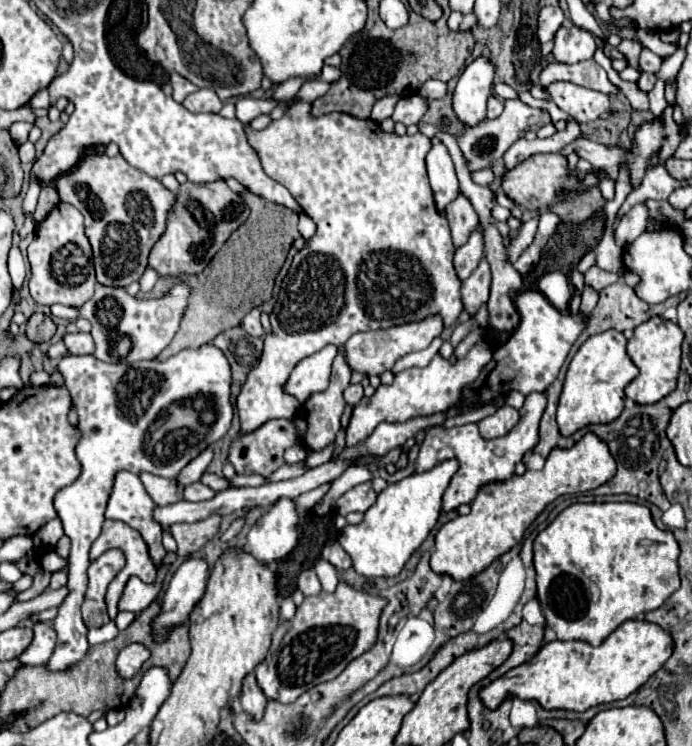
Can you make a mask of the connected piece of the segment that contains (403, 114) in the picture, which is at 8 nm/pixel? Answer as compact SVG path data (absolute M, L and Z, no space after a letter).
M413 94L413 96L407 96L405 102L401 100L397 104L393 118L397 122L403 122L405 126L409 126L409 124L417 124L425 112L427 112L427 100L419 94Z

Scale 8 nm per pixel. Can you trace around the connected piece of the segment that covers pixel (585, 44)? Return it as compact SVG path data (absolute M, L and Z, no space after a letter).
M561 26L555 36L553 54L555 54L557 62L575 64L581 60L591 60L595 50L597 50L597 44L595 44L593 34L579 30L575 26L571 26L571 28Z

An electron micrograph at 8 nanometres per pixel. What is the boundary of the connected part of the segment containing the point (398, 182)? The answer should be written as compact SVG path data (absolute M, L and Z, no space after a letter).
M299 102L281 120L273 120L259 132L247 126L247 138L257 150L263 170L293 194L303 212L317 224L317 230L305 242L305 248L295 254L289 274L283 278L277 304L269 316L273 330L265 336L261 362L249 372L237 396L243 434L257 430L267 420L295 416L301 404L283 392L283 384L303 358L327 344L339 348L357 332L421 322L435 314L443 318L445 326L451 326L463 310L461 280L453 268L451 232L447 218L435 208L427 182L425 156L431 150L431 140L425 134L399 136L381 130L373 120L359 120L343 112L313 118L311 104Z

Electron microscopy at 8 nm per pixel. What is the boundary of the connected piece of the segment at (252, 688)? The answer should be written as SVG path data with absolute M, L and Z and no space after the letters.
M249 674L243 682L243 694L241 694L241 708L243 712L247 712L253 720L259 720L265 712L267 706L267 698L265 694L259 690L257 680L253 674Z

